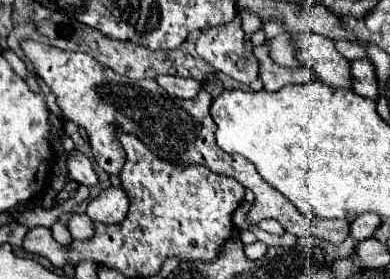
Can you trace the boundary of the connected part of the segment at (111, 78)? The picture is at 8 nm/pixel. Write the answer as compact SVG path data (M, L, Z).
M23 41L21 47L35 73L55 93L57 105L61 107L65 119L87 129L93 157L97 165L109 175L119 175L127 160L126 152L117 135L119 131L123 131L135 135L143 145L151 149L151 153L155 153L163 161L181 167L203 165L209 167L213 173L233 177L245 189L251 189L255 193L255 201L245 215L249 225L259 225L259 221L263 219L275 219L283 225L285 231L297 237L315 235L333 243L341 243L349 235L349 223L345 223L343 219L331 221L319 217L305 217L293 203L289 203L289 199L283 197L283 193L279 193L261 175L257 175L255 165L249 159L243 159L243 155L229 155L225 151L219 151L215 143L215 121L211 119L209 113L213 97L207 91L199 91L199 95L195 95L193 99L177 99L167 95L153 79L143 81L127 79L103 67L89 53L63 51L37 41Z

